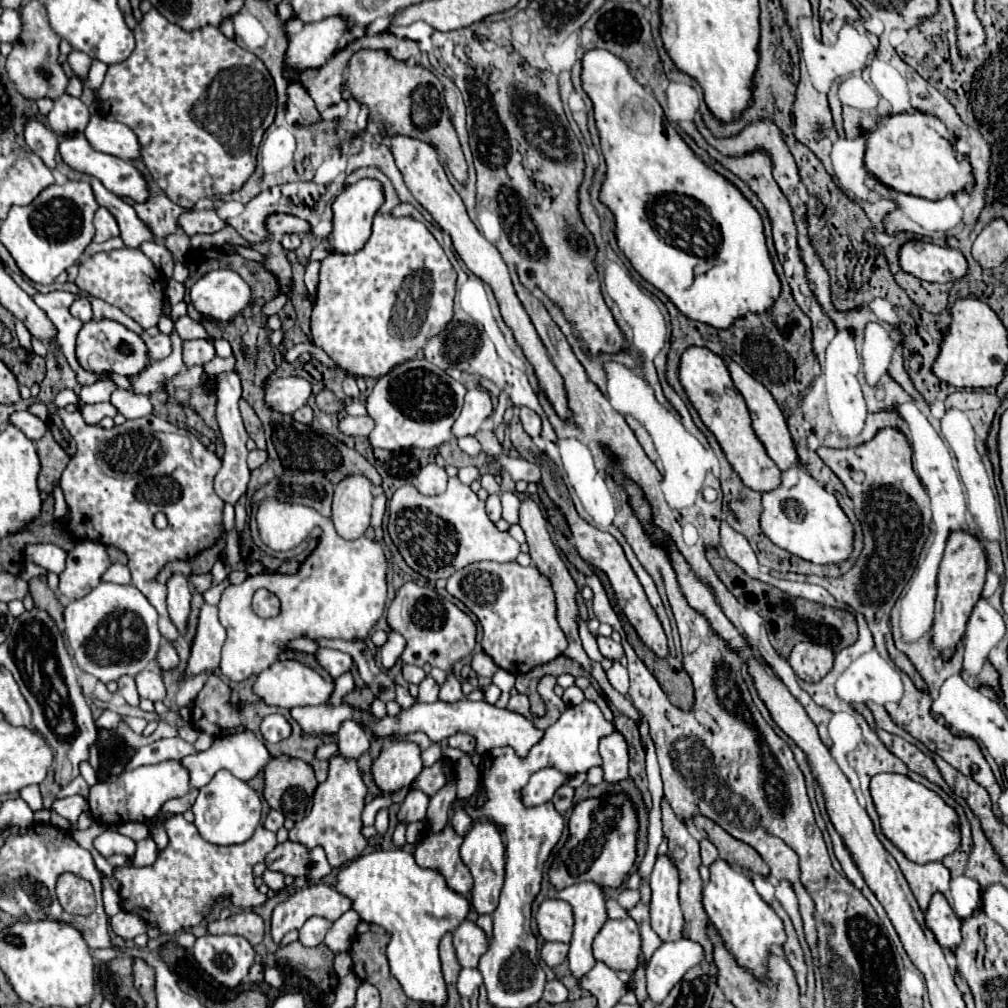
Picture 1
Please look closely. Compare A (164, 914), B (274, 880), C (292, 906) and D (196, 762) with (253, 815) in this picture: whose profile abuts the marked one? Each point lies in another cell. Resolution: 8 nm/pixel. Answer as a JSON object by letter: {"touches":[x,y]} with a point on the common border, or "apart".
{"A":{"touches":[220,844]},"B":"apart","C":"apart","D":{"touches":[229,772]}}

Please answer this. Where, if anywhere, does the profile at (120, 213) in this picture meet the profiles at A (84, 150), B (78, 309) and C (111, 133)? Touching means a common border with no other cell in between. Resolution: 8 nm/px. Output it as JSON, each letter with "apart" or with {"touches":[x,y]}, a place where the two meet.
{"A":{"touches":[107,188]},"B":"apart","C":"apart"}

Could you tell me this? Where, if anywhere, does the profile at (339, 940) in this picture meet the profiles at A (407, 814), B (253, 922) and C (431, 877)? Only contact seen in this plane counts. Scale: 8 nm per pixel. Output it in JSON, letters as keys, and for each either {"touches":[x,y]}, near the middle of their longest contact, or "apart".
{"A":"apart","B":"apart","C":{"touches":[357,913]}}

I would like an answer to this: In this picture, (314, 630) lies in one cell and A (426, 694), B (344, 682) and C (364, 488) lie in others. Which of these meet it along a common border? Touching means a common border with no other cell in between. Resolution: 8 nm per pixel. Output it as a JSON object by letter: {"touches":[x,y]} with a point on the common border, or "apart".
{"A":"apart","B":"apart","C":{"touches":[341,536]}}

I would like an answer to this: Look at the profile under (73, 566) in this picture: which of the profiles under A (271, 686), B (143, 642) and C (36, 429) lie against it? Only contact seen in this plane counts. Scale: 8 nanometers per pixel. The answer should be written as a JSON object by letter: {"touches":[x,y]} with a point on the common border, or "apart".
{"A":"apart","B":{"touches":[85,595]},"C":"apart"}

